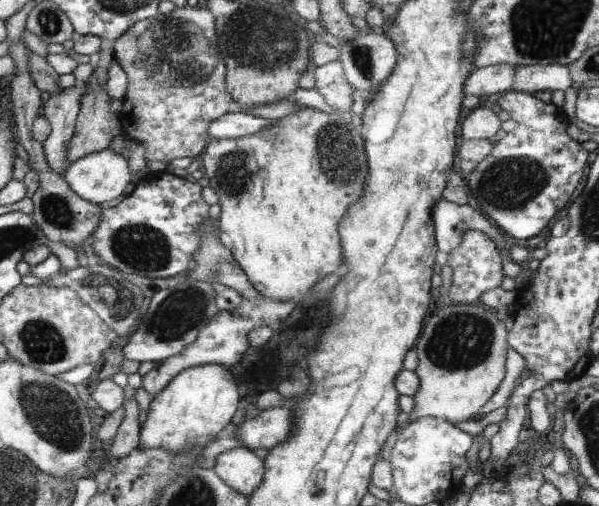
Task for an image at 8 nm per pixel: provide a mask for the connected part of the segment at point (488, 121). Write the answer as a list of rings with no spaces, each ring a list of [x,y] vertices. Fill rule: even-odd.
[[[482,105],[472,109],[470,116],[462,122],[462,138],[468,139],[489,139],[501,129],[502,120],[492,109]]]

